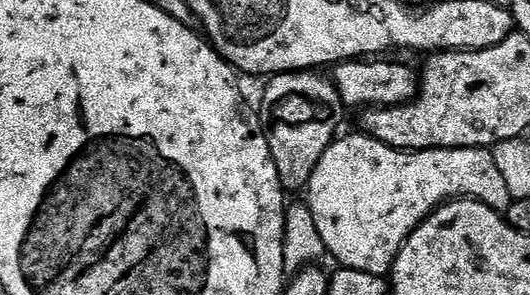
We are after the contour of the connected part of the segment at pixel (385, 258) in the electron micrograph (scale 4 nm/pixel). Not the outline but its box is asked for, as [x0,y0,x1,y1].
[308,132,512,276]

